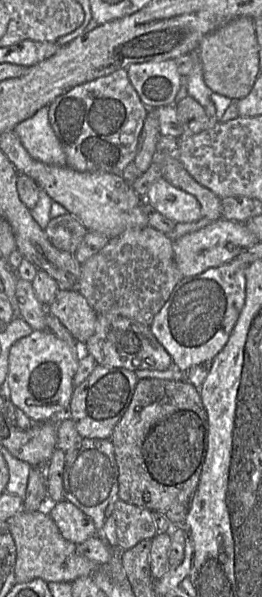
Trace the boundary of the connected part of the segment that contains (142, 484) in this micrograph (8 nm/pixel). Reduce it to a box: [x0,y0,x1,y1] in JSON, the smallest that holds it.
[110,378,208,526]

